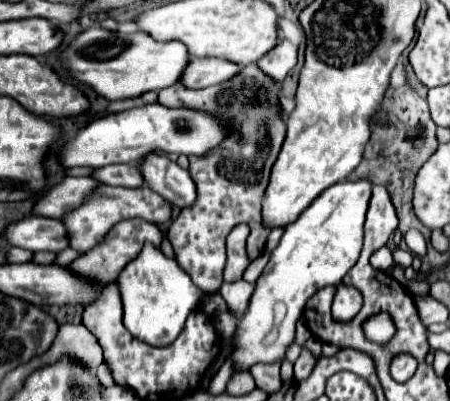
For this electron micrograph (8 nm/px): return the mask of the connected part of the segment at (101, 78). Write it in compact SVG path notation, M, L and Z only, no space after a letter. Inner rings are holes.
M103 27L83 31L65 47L63 59L77 81L91 85L99 95L111 101L139 97L147 91L161 91L175 85L191 61L187 47L177 39L157 41L145 31L125 33L107 31Z

